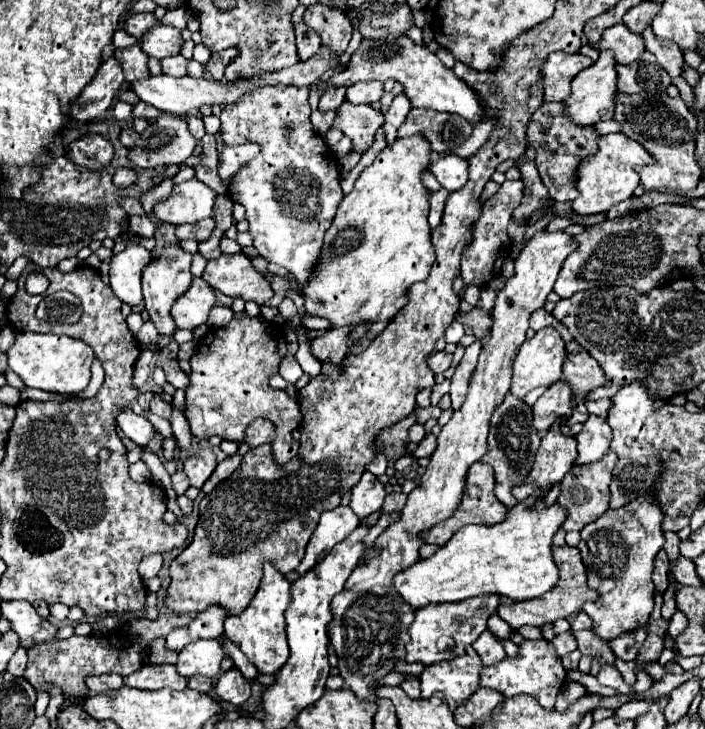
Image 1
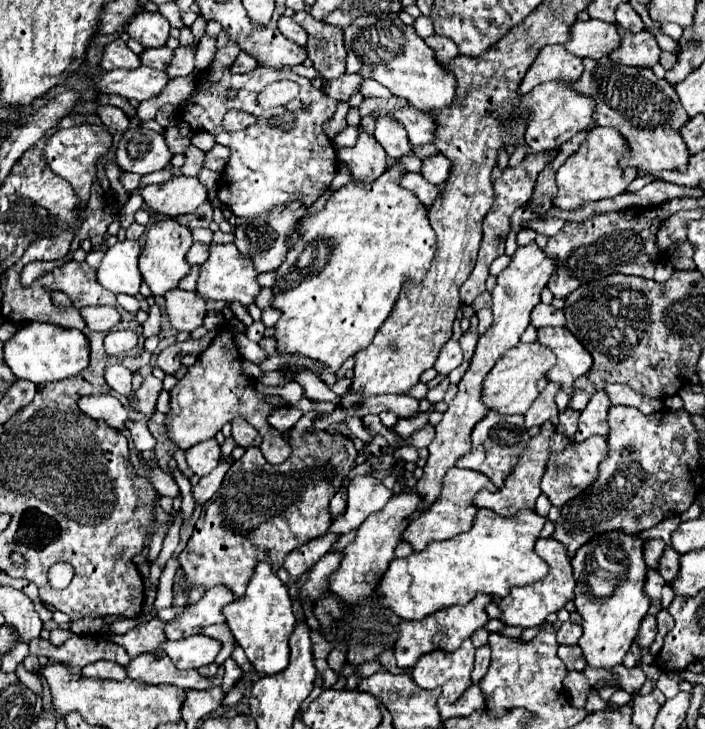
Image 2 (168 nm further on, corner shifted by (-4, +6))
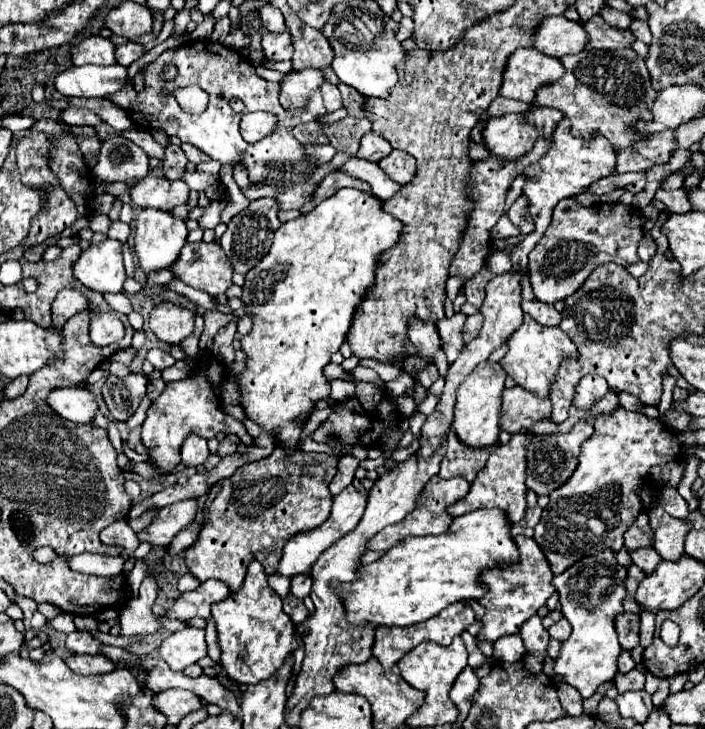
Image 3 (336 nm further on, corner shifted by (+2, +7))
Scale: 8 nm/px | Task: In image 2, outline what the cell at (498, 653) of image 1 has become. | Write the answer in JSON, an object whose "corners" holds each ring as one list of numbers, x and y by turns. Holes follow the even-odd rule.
{"corners":[[478,648,476,650,476,662,474,662,474,670,472,670,472,684,478,684,486,670,488,670,488,664,490,664,490,648]]}

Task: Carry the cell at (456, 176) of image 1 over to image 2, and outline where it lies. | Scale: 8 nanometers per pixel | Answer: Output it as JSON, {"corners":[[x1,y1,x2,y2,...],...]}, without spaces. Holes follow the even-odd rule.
{"corners":[[436,154,436,156,428,156,422,160,420,174,432,184,442,184,448,178,450,168,452,168,452,164,448,164,448,160,444,156]]}

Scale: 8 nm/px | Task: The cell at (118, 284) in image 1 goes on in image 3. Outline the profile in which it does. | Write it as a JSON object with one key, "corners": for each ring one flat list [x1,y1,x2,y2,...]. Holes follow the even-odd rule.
{"corners":[[106,239,100,245,90,245,90,249,82,251,80,259,74,263,74,277,88,289,98,291,98,293,122,293,124,291,124,281,126,281,126,271,124,271,124,261,122,261,122,243]]}

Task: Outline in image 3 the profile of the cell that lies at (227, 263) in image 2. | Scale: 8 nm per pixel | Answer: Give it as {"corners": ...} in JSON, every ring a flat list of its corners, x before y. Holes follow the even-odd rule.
{"corners":[[218,241,186,243,172,269,180,281,214,297,226,293,234,275,234,269]]}

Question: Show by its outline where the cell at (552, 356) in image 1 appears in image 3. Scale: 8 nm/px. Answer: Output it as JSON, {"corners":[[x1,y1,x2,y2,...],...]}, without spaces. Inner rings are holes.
{"corners":[[484,361,466,377,466,381,458,387,458,401,454,409,454,423,452,429,458,431,456,435,470,447,488,447,498,443,500,433,500,411,502,411,502,391,506,381,506,371,500,361]]}

